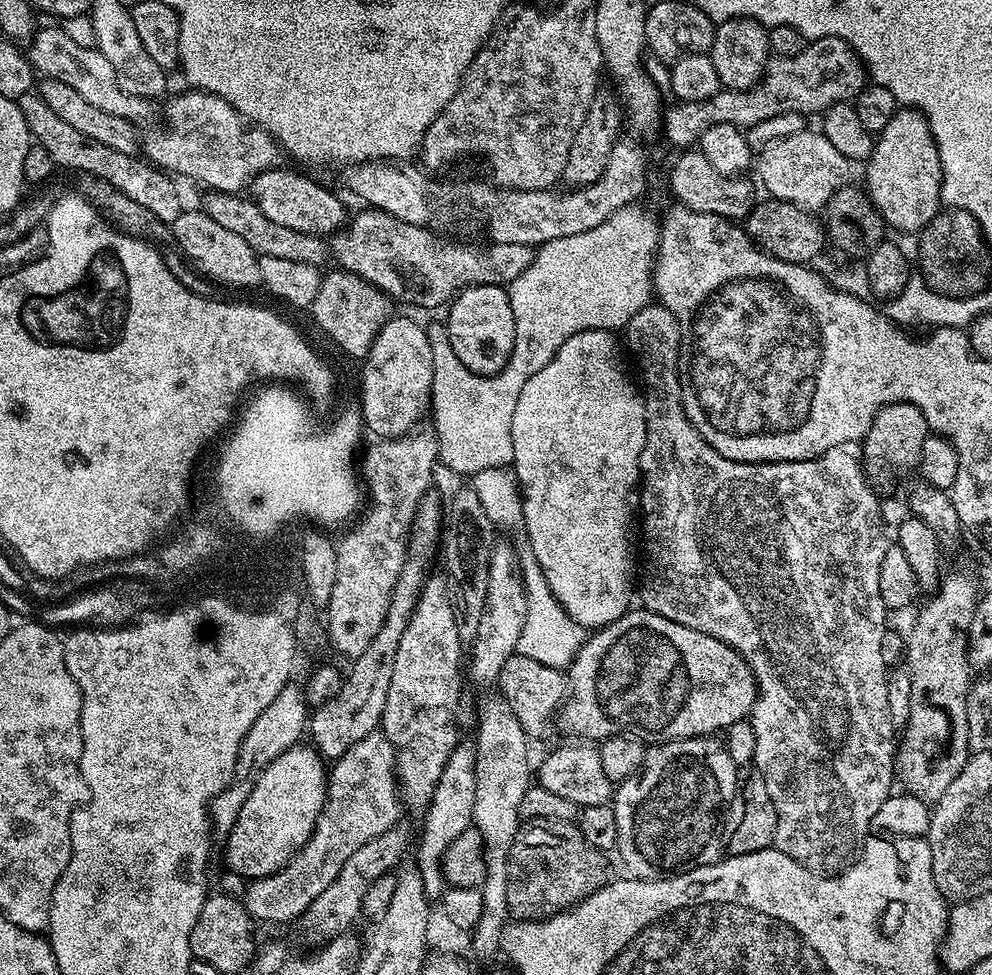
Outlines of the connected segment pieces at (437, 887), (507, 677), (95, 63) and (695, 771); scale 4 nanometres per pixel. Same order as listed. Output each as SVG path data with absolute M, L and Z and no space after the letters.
M457 743L446 762L446 770L442 770L442 778L438 778L438 786L422 813L424 825L420 828L420 845L416 848L415 863L422 874L422 886L429 898L439 898L446 891L442 861L446 850L450 850L450 842L454 842L454 838L458 838L462 830L473 827L475 754L475 743Z
M517 654L506 658L506 666L500 671L498 692L510 704L526 736L533 741L544 740L551 734L552 724L554 728L554 721L568 695L568 677L561 669L542 666L542 662L534 662L534 658Z
M41 27L35 34L34 42L27 45L26 55L37 73L44 72L40 74L49 80L66 82L66 86L78 90L78 94L82 94L82 98L87 98L93 106L106 110L106 114L125 116L136 124L152 120L155 116L157 119L158 110L152 106L154 104L151 99L129 96L125 93L119 86L118 78L115 77L114 68L110 66L109 59L96 46L92 48L78 46L63 27Z
M695 736L689 741L666 741L649 747L640 771L635 776L619 781L610 801L614 810L614 818L618 822L618 853L620 852L621 858L624 859L625 866L632 871L629 873L633 877L642 880L659 880L665 876L678 876L681 872L689 872L700 867L701 864L714 864L721 859L722 853L726 848L724 842L724 819L728 817L728 811L734 802L737 775L737 764L730 758L730 754L724 748L723 743L712 736Z

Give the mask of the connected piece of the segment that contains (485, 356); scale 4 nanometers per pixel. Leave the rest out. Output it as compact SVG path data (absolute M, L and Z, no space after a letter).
M474 284L456 293L447 305L448 341L462 366L479 376L496 376L508 364L514 350L516 323L512 297L507 287L499 284Z

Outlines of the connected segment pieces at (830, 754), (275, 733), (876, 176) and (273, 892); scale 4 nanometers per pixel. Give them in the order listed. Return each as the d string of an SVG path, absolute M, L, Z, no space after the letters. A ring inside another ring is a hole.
M650 302L645 308L638 310L638 314L634 314L634 318L630 318L630 322L623 329L622 335L628 339L628 348L632 351L632 356L636 359L637 366L640 367L641 378L644 379L642 392L644 395L646 422L648 423L646 446L642 450L642 458L640 459L640 483L642 487L639 489L639 511L642 513L642 528L644 524L644 556L648 561L644 564L644 573L641 576L639 573L638 576L638 600L644 603L641 605L647 611L658 614L662 618L670 618L670 622L678 622L690 630L698 630L702 634L710 634L710 638L718 638L722 642L726 642L726 646L733 648L748 663L756 679L756 701L750 713L750 719L754 726L754 767L762 774L762 778L766 782L766 790L770 790L770 798L774 802L774 810L776 811L776 843L774 846L779 852L794 858L794 862L798 862L803 868L808 868L812 872L839 874L848 867L850 861L857 855L864 837L868 834L868 828L872 825L874 814L878 814L878 810L882 810L882 802L886 802L888 797L893 795L894 792L892 780L894 784L898 732L892 723L892 715L886 702L890 668L882 662L881 655L882 634L889 627L890 622L888 622L889 613L882 602L882 590L878 590L878 570L882 570L882 554L886 554L890 540L889 537L884 537L884 516L880 513L880 500L876 497L879 496L877 489L869 484L861 461L857 457L855 460L848 453L849 449L844 446L826 450L822 455L815 456L813 460L773 460L758 464L743 464L718 454L718 450L714 450L714 446L710 446L710 442L706 442L706 438L702 438L702 434L698 434L698 430L690 422L690 418L686 418L686 410L682 406L682 397L680 396L680 345L682 337L680 335L680 324L674 318L674 314L670 314L670 310L666 310L663 304L659 302Z
M296 682L285 684L284 689L258 714L258 719L254 721L254 726L244 735L242 746L238 750L236 759L236 777L212 800L210 805L210 828L217 837L227 837L228 831L238 822L238 814L242 814L242 802L250 794L254 782L260 777L260 772L269 764L278 758L286 750L293 748L295 744L301 743L303 734L306 732L306 725L310 720L310 705L304 698L301 685Z
M901 107L875 137L864 172L866 191L889 229L919 233L941 211L942 162L928 129L928 120L915 108Z
M382 730L371 732L354 746L350 746L350 749L331 765L328 772L327 798L324 800L323 810L319 814L310 838L292 856L286 866L272 875L251 881L247 885L244 901L253 919L260 922L263 920L266 922L297 921L299 916L309 908L309 904L334 882L339 871L342 870L343 863L354 854L354 851L379 834L384 834L399 821L402 801L399 797L395 768L396 752Z

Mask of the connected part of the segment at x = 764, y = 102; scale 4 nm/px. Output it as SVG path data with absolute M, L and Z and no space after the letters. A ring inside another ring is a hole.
M823 36L817 40L808 42L800 54L793 57L780 57L773 55L764 67L762 78L753 88L747 90L722 90L714 94L714 98L702 102L673 103L673 108L663 113L662 129L664 136L672 144L677 144L677 149L684 150L695 145L700 135L710 126L715 124L729 124L741 130L747 130L758 126L758 122L766 122L766 118L774 118L777 114L790 114L798 112L809 114L816 112L823 114L830 106L855 101L856 96L863 90L866 83L866 64L860 59L858 53L850 47L845 40L837 36Z

